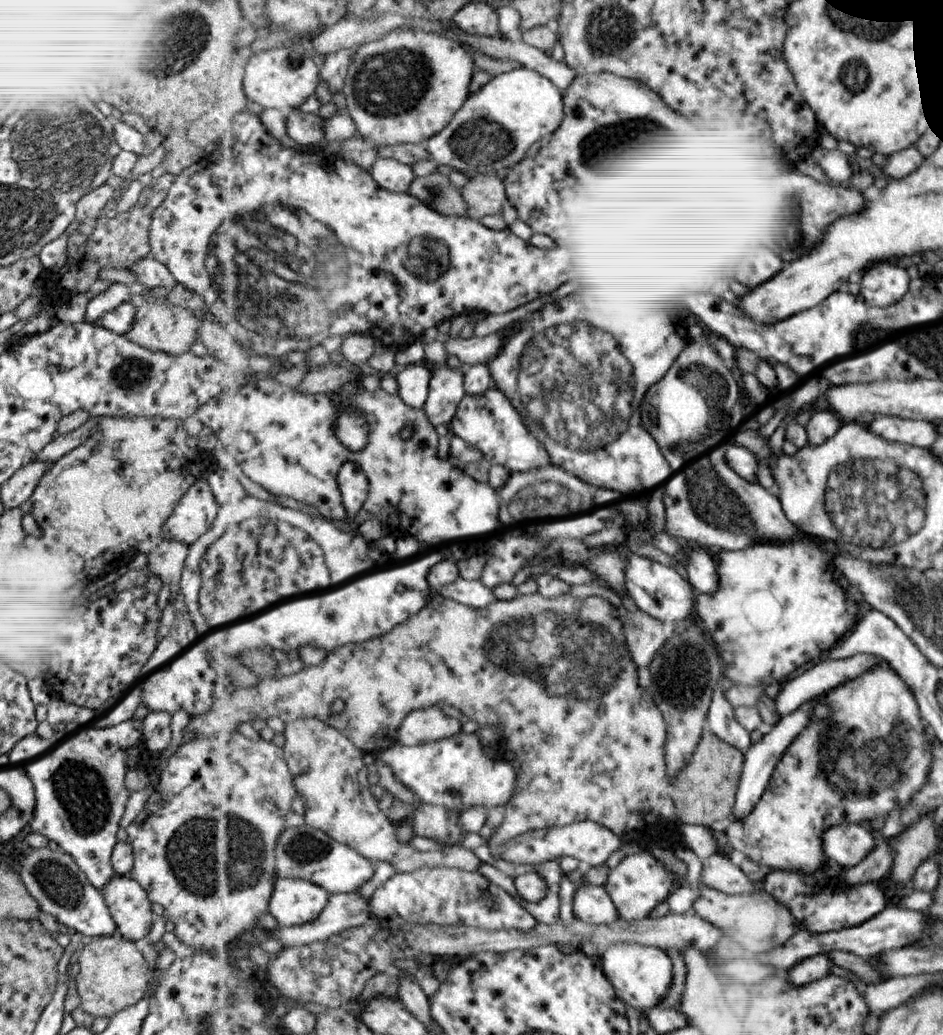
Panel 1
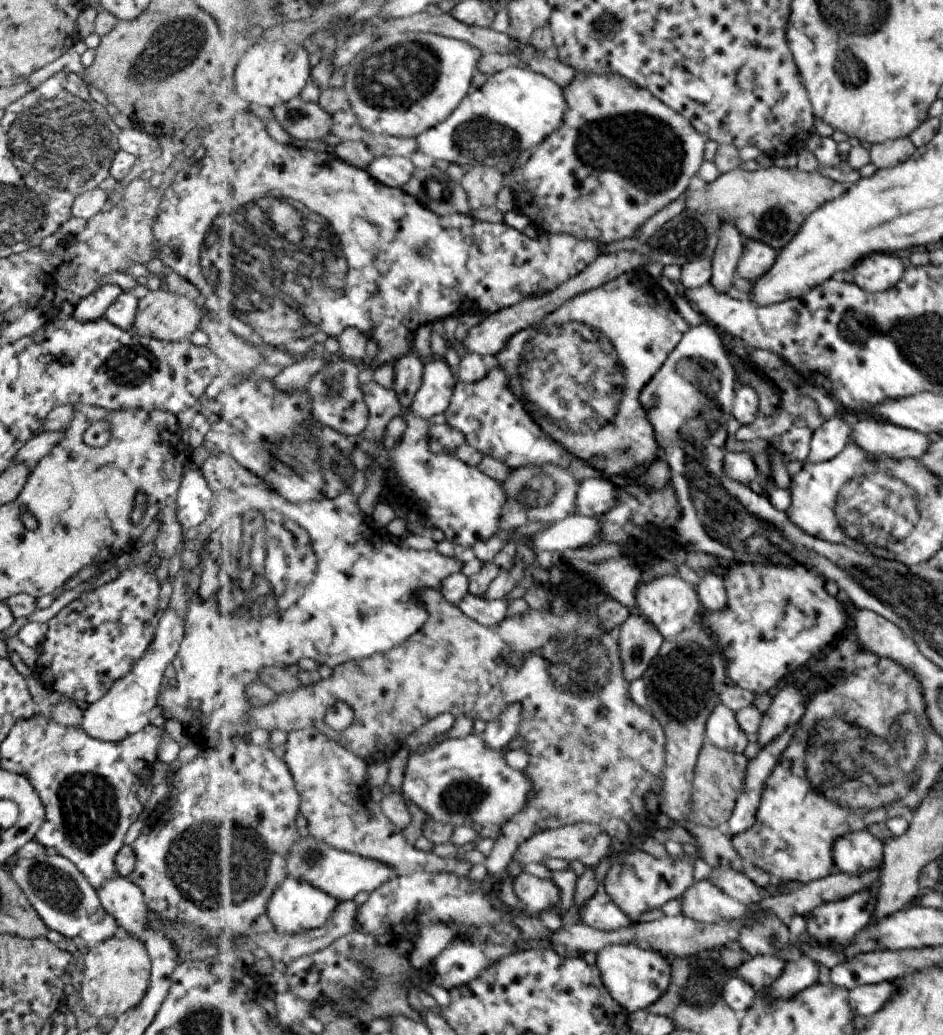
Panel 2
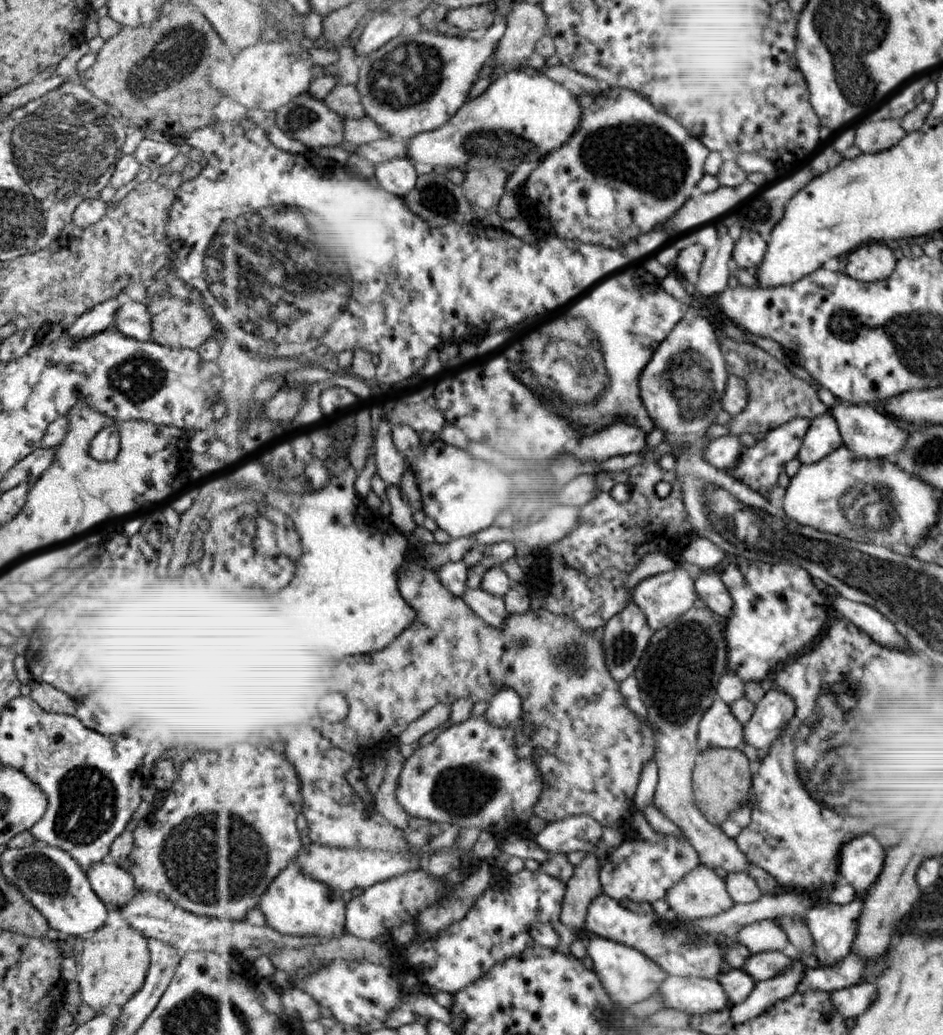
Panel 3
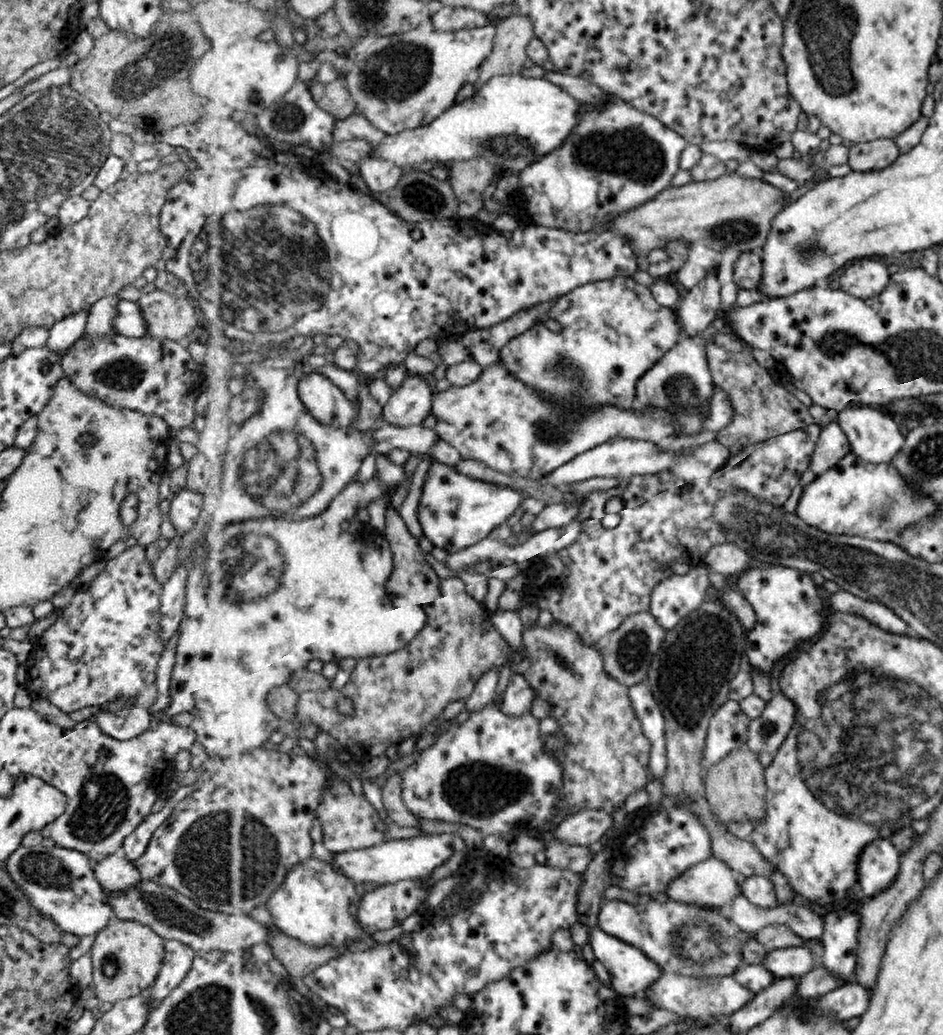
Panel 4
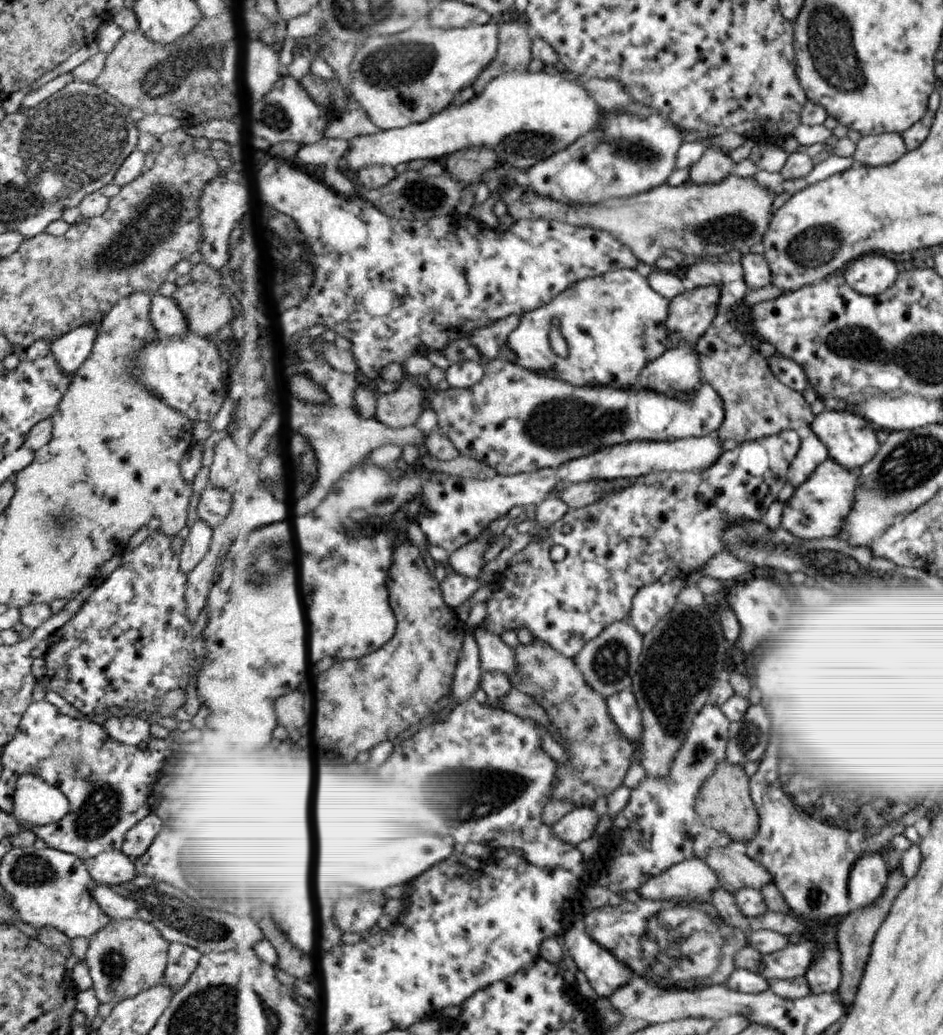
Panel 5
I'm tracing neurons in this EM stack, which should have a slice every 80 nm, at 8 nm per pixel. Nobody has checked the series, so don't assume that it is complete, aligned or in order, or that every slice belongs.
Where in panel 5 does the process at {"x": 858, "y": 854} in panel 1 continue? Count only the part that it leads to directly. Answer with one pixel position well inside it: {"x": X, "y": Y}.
{"x": 869, "y": 877}

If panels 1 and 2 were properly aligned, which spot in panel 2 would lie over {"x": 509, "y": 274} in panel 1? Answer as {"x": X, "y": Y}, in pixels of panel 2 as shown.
{"x": 506, "y": 267}

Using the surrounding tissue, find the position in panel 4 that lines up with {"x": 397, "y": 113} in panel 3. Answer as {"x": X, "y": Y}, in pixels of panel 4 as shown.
{"x": 383, "y": 112}

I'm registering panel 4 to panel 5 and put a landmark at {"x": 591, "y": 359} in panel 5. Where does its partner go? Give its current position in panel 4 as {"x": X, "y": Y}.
{"x": 588, "y": 362}

